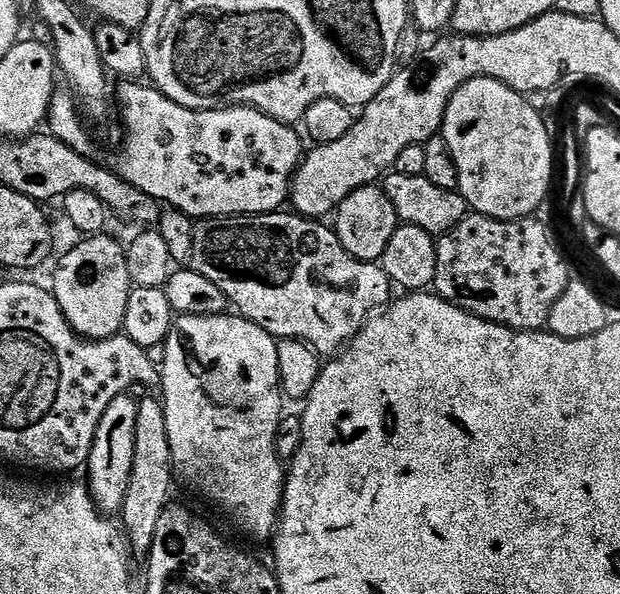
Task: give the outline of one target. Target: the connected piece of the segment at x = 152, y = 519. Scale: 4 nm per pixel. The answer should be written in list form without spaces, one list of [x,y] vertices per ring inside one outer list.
[[[157,396],[141,398],[136,411],[136,453],[132,455],[132,475],[128,483],[128,495],[122,504],[120,524],[126,540],[135,554],[149,554],[152,539],[156,535],[156,523],[171,504],[170,484],[176,481],[172,468],[172,451],[168,447],[168,423],[166,406]]]

